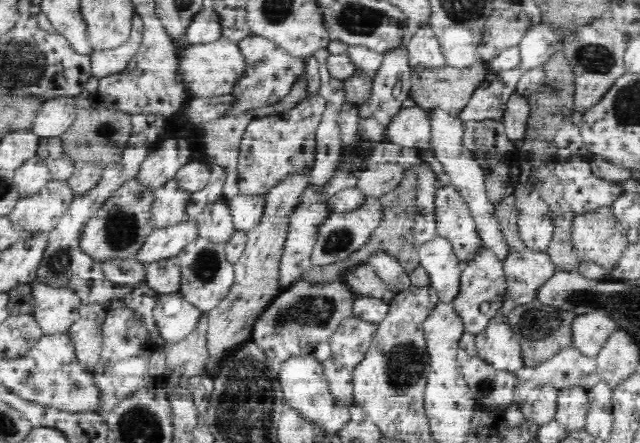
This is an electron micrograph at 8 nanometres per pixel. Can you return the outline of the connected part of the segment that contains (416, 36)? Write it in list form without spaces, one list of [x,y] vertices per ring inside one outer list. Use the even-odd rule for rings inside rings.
[[[429,19],[422,21],[412,29],[408,51],[412,69],[445,67],[434,29],[429,25]]]

